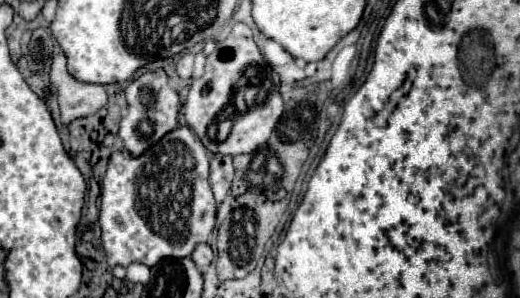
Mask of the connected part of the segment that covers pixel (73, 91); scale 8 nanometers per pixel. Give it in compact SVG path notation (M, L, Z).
M57 54L51 62L49 80L57 92L59 108L61 108L61 122L69 124L77 118L91 116L107 104L105 86L99 84L85 84L75 80L65 68L65 56Z

